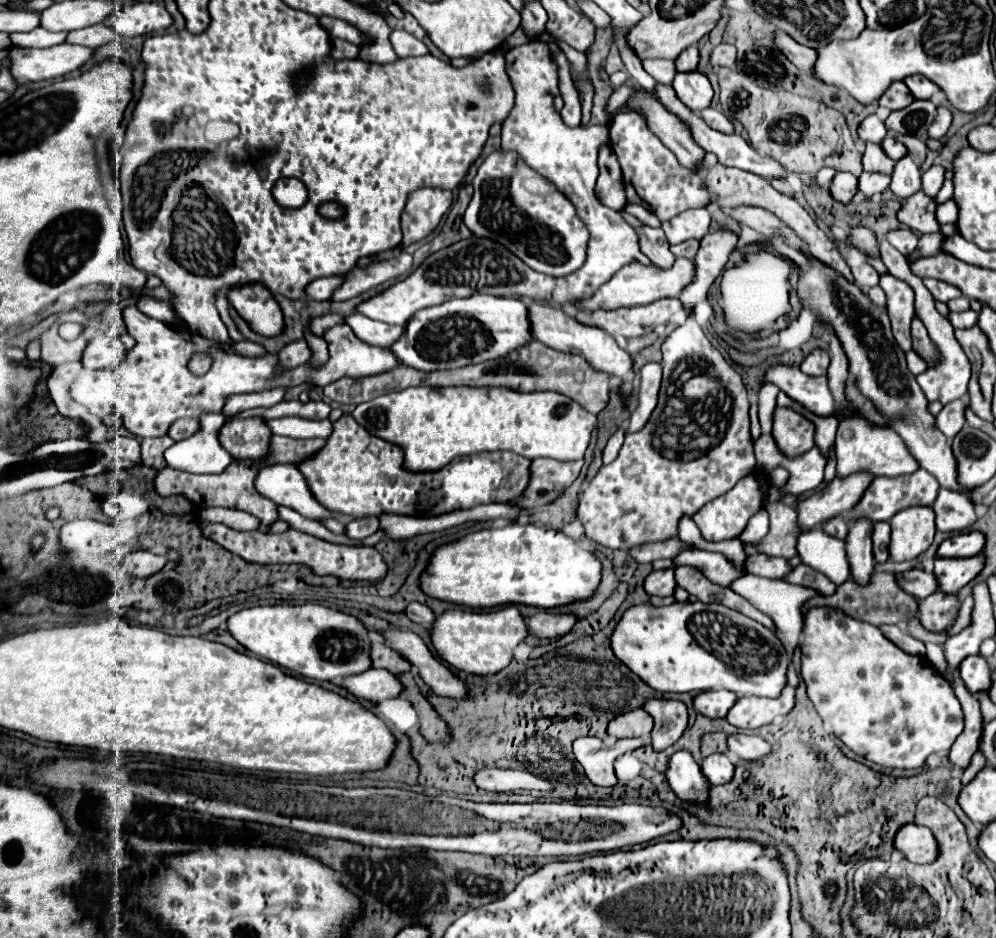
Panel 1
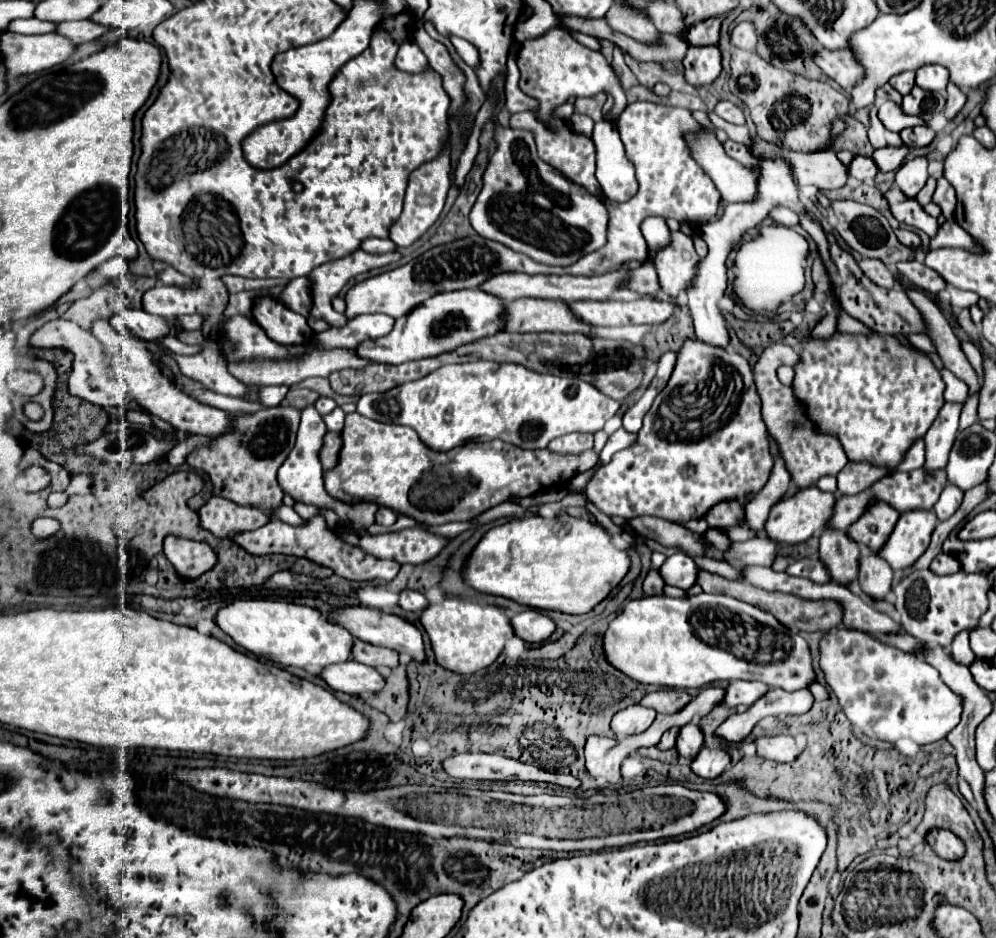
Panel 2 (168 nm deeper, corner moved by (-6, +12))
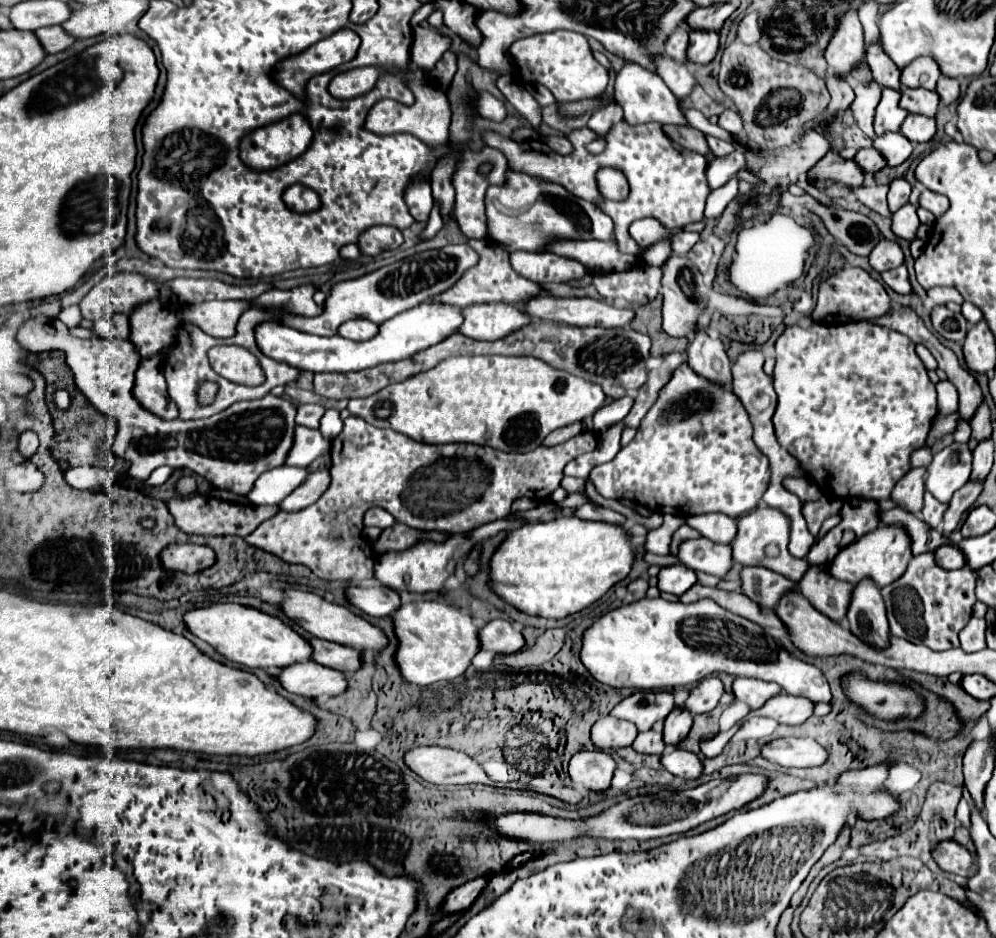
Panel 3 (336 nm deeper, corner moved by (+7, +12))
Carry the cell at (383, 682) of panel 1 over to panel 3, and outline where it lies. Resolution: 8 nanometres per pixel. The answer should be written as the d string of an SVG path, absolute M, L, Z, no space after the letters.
M315 660L287 666L277 674L277 678L285 690L309 698L337 696L343 688L347 688L347 678L343 672L323 668L321 664L315 664Z

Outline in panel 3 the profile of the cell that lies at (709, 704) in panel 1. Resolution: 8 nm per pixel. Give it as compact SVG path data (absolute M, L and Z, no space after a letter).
M737 678L733 682L735 700L743 700L751 710L763 706L771 696L777 696L777 694L781 694L781 688L771 682L747 680L747 678Z

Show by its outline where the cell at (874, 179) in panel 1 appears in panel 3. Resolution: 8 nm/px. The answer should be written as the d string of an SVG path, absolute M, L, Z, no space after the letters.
M887 132L885 136L879 136L873 140L873 146L883 152L883 158L887 160L887 166L897 166L905 162L913 150L911 142L901 136L899 132Z

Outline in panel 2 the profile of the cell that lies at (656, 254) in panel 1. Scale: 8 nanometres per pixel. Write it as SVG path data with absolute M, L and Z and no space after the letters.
M672 232L670 246L658 250L654 258L662 290L670 298L678 298L680 292L686 292L696 278L698 262L700 256L694 250L692 238L682 232Z

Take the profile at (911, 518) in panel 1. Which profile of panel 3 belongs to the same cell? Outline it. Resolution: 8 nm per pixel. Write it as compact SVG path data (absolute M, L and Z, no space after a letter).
M883 524L879 528L875 528L873 532L865 534L863 538L859 538L857 542L851 542L849 546L845 546L835 560L831 562L831 574L839 580L847 580L851 584L857 584L863 578L873 578L875 584L879 588L895 582L907 568L909 560L911 560L911 536L909 532L899 526L899 524Z

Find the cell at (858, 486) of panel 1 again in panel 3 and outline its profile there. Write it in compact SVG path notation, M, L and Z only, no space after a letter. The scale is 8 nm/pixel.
M771 506L755 508L753 512L739 518L737 528L739 528L739 532L737 532L735 540L731 542L735 562L741 562L743 566L757 566L759 564L759 566L775 570L775 572L779 572L791 580L801 580L801 576L805 574L809 564L805 560L793 558L787 550L789 532L791 532L791 520L787 518L787 514L783 514Z

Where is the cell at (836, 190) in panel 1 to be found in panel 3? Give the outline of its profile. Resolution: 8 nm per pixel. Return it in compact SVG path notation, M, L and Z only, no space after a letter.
M875 148L859 150L855 154L855 162L859 164L859 168L863 168L863 172L879 172L881 168L887 166L885 160L883 160L883 156Z

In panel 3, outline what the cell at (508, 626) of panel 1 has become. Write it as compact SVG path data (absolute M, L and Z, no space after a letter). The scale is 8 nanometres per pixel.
M437 600L403 604L393 620L399 638L395 660L403 678L411 684L429 686L439 680L453 680L469 668L473 656L479 652L479 628L473 624L471 614L453 604Z

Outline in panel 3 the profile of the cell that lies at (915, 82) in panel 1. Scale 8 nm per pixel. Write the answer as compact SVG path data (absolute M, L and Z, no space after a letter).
M923 56L923 58L917 58L909 66L903 68L901 86L935 90L935 84L937 84L939 76L941 76L941 72L939 72L939 66L935 64L935 60Z

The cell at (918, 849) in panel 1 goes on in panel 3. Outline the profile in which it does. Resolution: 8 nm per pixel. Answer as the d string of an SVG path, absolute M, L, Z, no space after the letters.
M943 840L939 842L939 846L933 850L933 860L937 862L937 866L945 872L953 872L953 874L961 874L961 876L969 876L967 868L973 862L973 856L957 842L953 840Z

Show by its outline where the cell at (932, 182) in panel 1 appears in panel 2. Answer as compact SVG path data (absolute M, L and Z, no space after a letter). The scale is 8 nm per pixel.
M928 178L928 182L926 182L926 186L922 188L922 192L916 196L916 200L924 206L924 204L928 204L930 200L932 200L932 194L934 194L934 188L936 188L936 180L934 178Z

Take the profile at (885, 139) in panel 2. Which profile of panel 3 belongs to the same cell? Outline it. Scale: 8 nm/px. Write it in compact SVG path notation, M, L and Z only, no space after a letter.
M871 82L869 86L855 84L853 90L855 90L855 100L851 104L851 112L853 112L859 128L863 130L863 134L869 138L875 138L873 114L879 104L879 98L881 98L881 86L877 82Z

